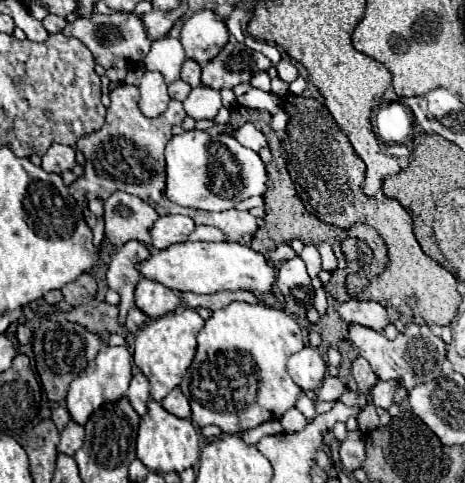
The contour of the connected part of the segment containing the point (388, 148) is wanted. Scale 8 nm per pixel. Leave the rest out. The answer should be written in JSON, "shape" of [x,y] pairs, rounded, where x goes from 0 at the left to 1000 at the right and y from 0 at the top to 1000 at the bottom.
{"shape":[[[815,296],[815,306],[819,306],[819,315],[824,315],[824,319],[832,319],[832,323],[837,323],[837,327],[849,327],[849,331],[854,331],[854,340],[856,331],[860,327],[880,327],[882,319],[884,319],[884,308],[880,304],[875,304],[873,300],[828,300],[828,302],[817,302],[819,298]]]}

